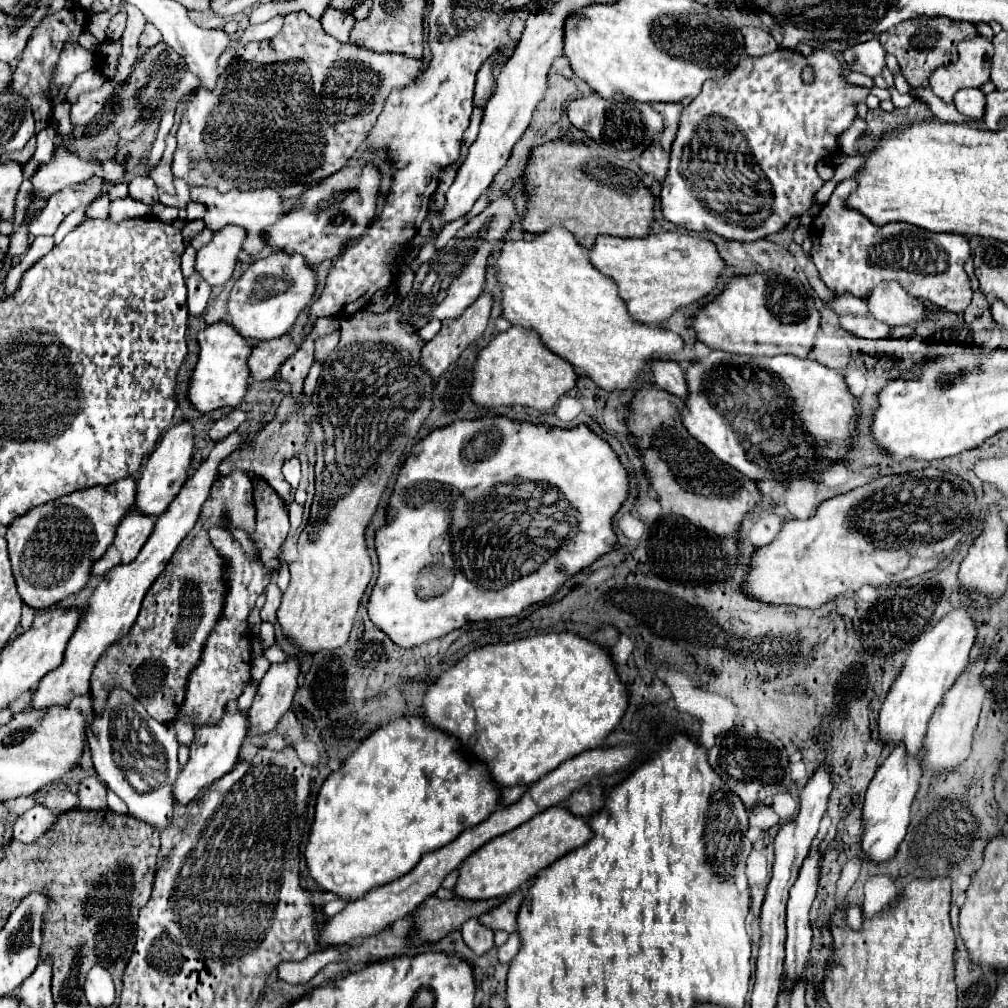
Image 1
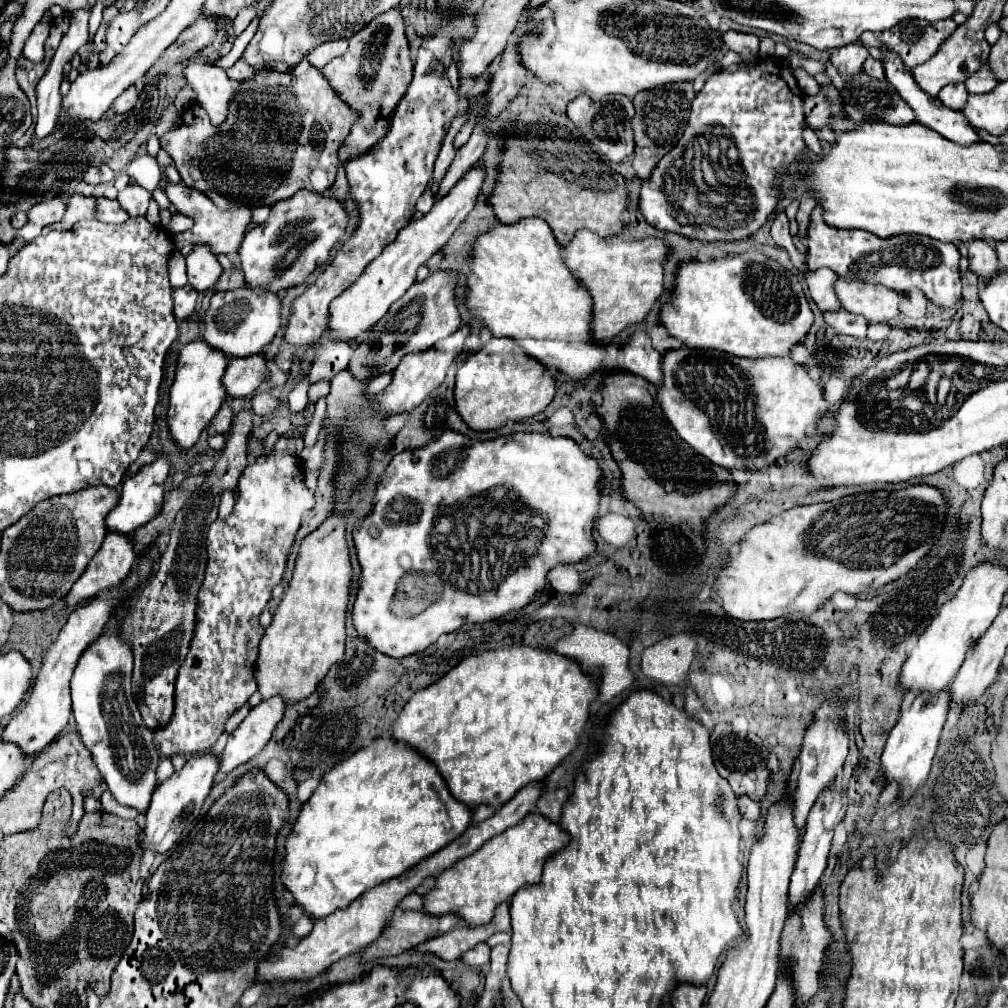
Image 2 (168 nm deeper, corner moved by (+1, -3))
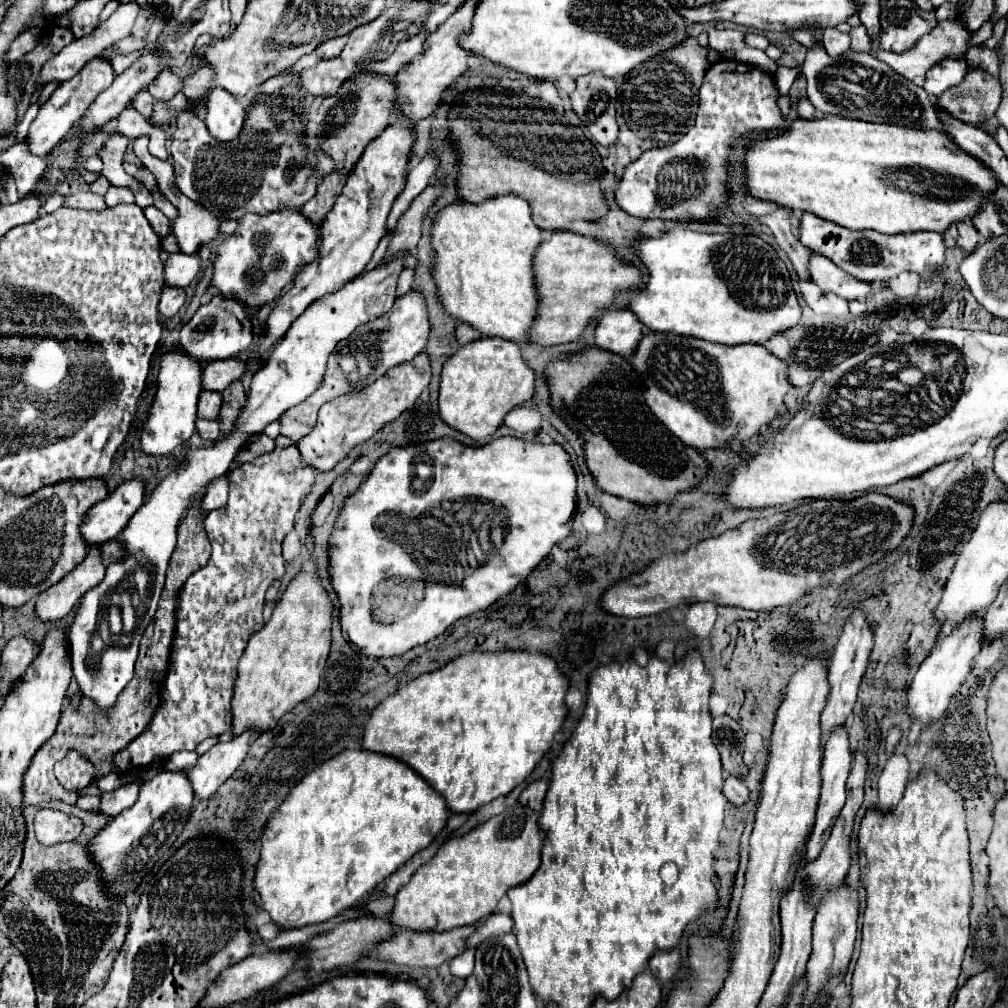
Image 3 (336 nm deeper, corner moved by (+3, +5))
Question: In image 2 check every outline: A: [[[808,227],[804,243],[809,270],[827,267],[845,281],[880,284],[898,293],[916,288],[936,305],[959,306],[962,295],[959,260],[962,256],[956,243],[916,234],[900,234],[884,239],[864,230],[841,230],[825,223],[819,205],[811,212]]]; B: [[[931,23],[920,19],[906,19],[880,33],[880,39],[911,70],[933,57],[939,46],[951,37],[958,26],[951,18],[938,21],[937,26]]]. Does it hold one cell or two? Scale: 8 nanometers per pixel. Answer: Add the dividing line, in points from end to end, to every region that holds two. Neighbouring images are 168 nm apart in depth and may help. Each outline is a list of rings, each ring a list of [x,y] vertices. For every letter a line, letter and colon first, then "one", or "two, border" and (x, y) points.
A: one
B: one

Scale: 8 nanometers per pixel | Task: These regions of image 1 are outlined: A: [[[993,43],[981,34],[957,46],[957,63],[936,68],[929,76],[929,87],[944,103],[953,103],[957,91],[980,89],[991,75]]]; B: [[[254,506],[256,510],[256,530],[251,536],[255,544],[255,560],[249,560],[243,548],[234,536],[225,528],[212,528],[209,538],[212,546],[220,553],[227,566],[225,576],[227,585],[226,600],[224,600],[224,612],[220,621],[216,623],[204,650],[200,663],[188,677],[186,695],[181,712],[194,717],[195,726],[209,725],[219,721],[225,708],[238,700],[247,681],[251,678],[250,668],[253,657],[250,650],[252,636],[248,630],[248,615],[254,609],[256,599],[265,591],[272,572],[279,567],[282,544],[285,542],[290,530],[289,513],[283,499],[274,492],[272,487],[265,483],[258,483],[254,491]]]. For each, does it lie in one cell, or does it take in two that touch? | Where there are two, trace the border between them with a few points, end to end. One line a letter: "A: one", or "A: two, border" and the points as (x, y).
A: one
B: one

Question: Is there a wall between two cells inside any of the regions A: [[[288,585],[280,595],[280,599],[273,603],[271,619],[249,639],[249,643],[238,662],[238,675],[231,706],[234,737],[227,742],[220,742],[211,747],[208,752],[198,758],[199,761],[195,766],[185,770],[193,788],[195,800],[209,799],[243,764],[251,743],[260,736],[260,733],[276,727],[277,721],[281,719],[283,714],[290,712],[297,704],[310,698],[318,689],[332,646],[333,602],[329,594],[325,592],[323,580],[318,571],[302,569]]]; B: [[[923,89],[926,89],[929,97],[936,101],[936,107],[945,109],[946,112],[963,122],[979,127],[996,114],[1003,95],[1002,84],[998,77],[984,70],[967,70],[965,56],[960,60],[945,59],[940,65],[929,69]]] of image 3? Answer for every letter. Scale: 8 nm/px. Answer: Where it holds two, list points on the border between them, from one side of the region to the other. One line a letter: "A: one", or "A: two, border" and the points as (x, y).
A: two, border (259, 733), (252, 726), (248, 726), (240, 733), (234, 735)
B: two, border (967, 70), (963, 79), (958, 84), (946, 89), (935, 100)

